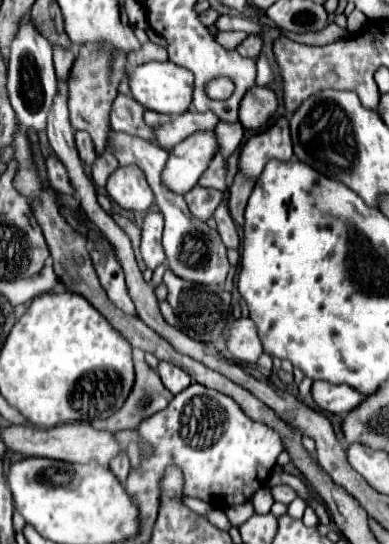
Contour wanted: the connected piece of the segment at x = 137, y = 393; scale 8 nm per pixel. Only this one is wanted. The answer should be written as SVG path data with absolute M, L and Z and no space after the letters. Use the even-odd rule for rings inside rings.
M136 372L136 382L124 406L114 416L100 422L100 428L110 432L138 428L146 418L164 410L172 398L174 394L166 390L158 372Z

